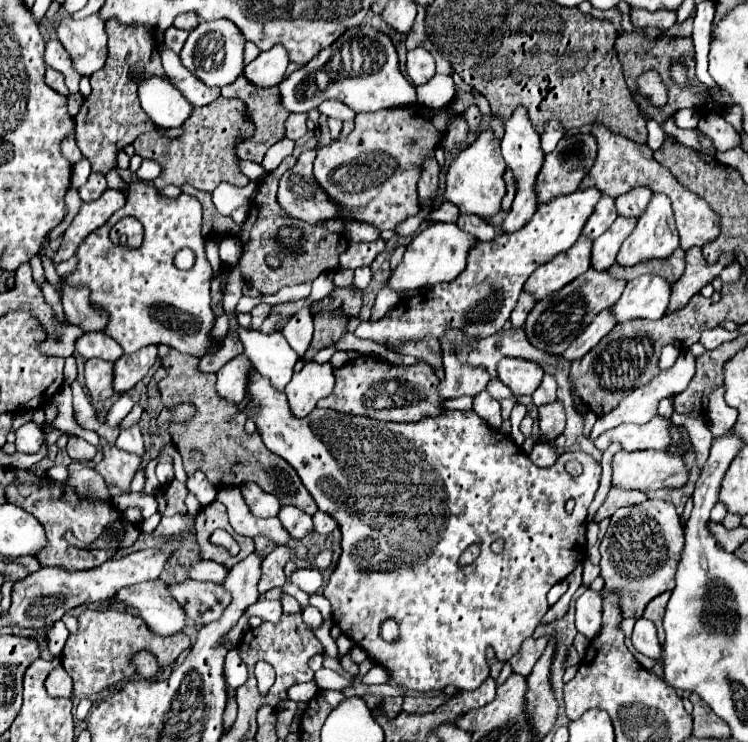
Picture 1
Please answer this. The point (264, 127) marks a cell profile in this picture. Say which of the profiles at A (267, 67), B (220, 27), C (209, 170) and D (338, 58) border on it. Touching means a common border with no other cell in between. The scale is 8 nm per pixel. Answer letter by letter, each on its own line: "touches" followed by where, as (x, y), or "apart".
A: touches (256, 85)
B: touches (231, 82)
C: touches (246, 116)
D: touches (281, 100)

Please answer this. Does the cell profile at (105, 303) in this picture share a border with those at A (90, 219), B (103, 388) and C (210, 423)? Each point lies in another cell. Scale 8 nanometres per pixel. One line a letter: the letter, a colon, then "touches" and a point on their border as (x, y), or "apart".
A: touches (101, 226)
B: apart
C: touches (184, 353)

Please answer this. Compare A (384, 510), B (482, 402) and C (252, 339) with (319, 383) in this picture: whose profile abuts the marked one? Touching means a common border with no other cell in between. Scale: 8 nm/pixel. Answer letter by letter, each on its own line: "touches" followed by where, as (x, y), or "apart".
A: touches (291, 411)
B: apart
C: touches (289, 380)

